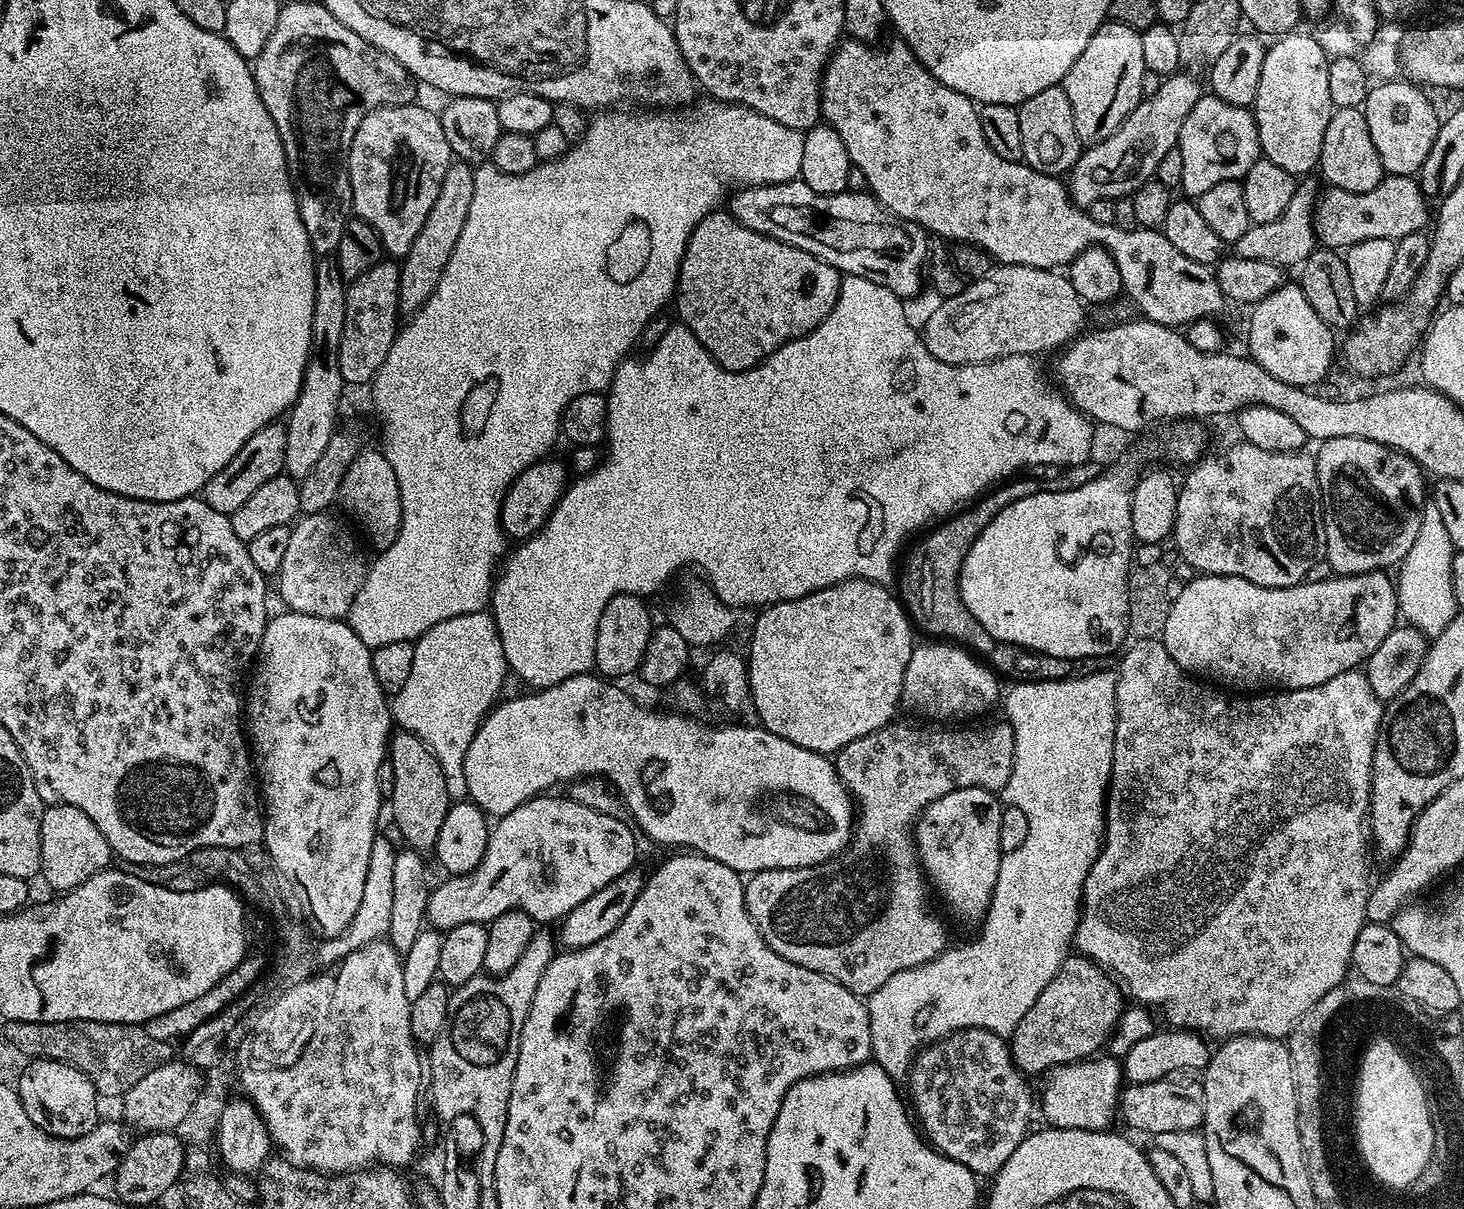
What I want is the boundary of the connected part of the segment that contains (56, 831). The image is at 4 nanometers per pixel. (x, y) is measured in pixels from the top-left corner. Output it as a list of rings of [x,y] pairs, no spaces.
[[[53,804],[40,813],[40,871],[51,891],[63,894],[82,886],[86,878],[105,871],[113,863],[114,853],[102,830],[78,810],[78,806]]]

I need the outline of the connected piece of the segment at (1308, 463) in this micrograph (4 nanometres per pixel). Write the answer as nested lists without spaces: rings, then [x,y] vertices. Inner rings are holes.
[[[1247,442],[1232,444],[1225,452],[1217,456],[1205,455],[1187,469],[1188,477],[1184,484],[1178,488],[1178,514],[1172,527],[1171,539],[1176,540],[1176,548],[1179,559],[1188,563],[1197,573],[1205,576],[1237,576],[1246,578],[1246,582],[1254,582],[1263,588],[1289,588],[1295,584],[1303,584],[1306,580],[1306,572],[1310,566],[1314,566],[1319,560],[1325,559],[1326,530],[1324,529],[1324,509],[1320,502],[1320,487],[1318,486],[1318,474],[1316,473],[1316,458],[1311,451],[1299,452],[1267,452],[1258,450],[1258,446]]]

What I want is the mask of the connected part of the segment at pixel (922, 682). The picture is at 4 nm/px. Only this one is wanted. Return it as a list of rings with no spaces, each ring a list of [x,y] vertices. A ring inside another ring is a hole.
[[[935,642],[936,644],[924,644],[921,646],[913,647],[912,653],[910,654],[910,662],[906,666],[906,674],[904,675],[904,695],[902,697],[903,703],[905,705],[909,704],[910,707],[913,708],[916,712],[921,712],[924,716],[929,716],[929,721],[932,722],[968,722],[971,716],[980,716],[983,712],[988,712],[991,710],[992,707],[997,707],[998,701],[1001,699],[1002,696],[1002,688],[1000,692],[1000,684],[1001,681],[998,679],[997,673],[995,671],[992,672],[990,669],[987,668],[986,665],[983,664],[983,659],[977,658],[969,649],[962,648],[958,644],[954,644],[951,642]]]

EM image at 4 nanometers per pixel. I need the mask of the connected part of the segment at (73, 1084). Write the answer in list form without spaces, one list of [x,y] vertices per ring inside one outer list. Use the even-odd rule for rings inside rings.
[[[29,1059],[18,1081],[18,1091],[26,1114],[30,1114],[30,1122],[46,1134],[59,1136],[61,1140],[73,1140],[82,1134],[90,1134],[102,1116],[96,1105],[98,1093],[90,1078],[82,1070],[62,1061]]]

